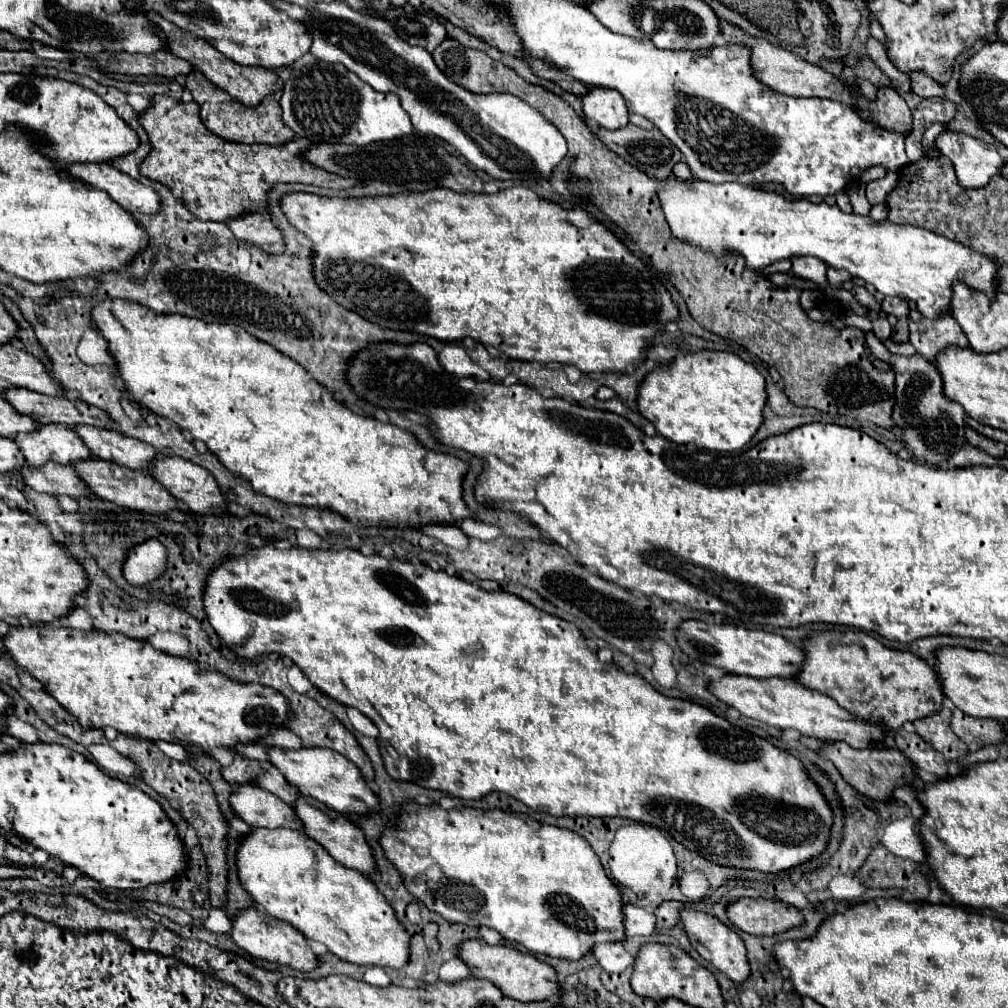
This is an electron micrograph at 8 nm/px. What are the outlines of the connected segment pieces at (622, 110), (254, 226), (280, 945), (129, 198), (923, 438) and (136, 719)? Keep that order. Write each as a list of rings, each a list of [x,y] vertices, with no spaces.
[[[593,87],[585,95],[579,95],[579,101],[583,105],[585,119],[595,121],[599,127],[613,131],[629,123],[625,101],[613,89]]]
[[[153,95],[151,105],[139,113],[139,125],[151,141],[151,153],[143,159],[139,171],[151,181],[173,189],[177,183],[183,187],[181,201],[201,221],[229,221],[237,241],[251,243],[267,253],[267,249],[283,247],[281,231],[271,223],[267,213],[253,213],[265,209],[265,195],[277,183],[313,183],[321,187],[335,187],[341,179],[333,173],[305,165],[299,153],[309,147],[305,139],[291,139],[283,145],[265,143],[235,143],[225,141],[205,129],[199,119],[199,105],[195,101],[183,103],[169,95]]]
[[[247,907],[247,909],[237,911],[237,915],[231,919],[231,925],[233,927],[231,927],[229,935],[235,941],[235,945],[255,959],[265,959],[265,961],[289,965],[297,971],[311,971],[317,965],[315,953],[309,949],[307,939],[297,929],[293,929],[285,921],[277,921],[277,919],[269,917],[267,913],[259,911],[257,907]]]
[[[73,163],[67,165],[67,173],[77,181],[105,191],[127,211],[151,215],[159,209],[159,197],[151,187],[145,187],[115,167],[109,167],[109,163]]]
[[[869,331],[867,345],[875,355],[887,361],[895,373],[895,405],[893,405],[893,423],[901,429],[903,445],[913,453],[913,459],[923,459],[927,465],[947,463],[963,445],[965,445],[965,411],[961,405],[951,403],[943,395],[941,377],[937,369],[923,359],[921,355],[901,357],[887,351],[887,347]]]
[[[55,623],[13,627],[3,637],[3,647],[11,659],[41,681],[45,691],[53,695],[85,729],[113,727],[125,735],[137,735],[149,741],[171,741],[187,747],[193,753],[207,753],[213,747],[233,747],[237,743],[255,741],[269,733],[269,729],[281,727],[287,719],[287,701],[271,687],[257,683],[239,683],[217,671],[201,669],[195,661],[185,657],[173,657],[153,649],[145,641],[137,641],[119,633],[105,631],[79,631],[61,627]]]

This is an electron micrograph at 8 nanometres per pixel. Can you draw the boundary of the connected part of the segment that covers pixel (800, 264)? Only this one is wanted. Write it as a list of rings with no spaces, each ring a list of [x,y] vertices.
[[[797,257],[797,259],[791,259],[793,261],[793,273],[801,279],[807,279],[807,281],[813,281],[815,285],[819,287],[825,287],[827,285],[827,279],[825,279],[825,271],[827,271],[827,265],[821,263],[821,259],[813,259],[813,257]]]

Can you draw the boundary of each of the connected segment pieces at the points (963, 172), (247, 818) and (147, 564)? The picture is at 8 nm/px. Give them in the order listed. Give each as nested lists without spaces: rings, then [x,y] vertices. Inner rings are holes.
[[[945,131],[939,135],[935,145],[945,157],[951,159],[957,181],[965,189],[985,187],[993,175],[1001,175],[1003,157],[993,145],[981,139],[965,133]]]
[[[253,781],[235,785],[233,793],[229,795],[229,805],[237,817],[241,817],[251,827],[301,829],[301,823],[295,817],[291,805],[283,803]]]
[[[147,539],[143,543],[127,549],[123,563],[123,575],[133,587],[143,587],[159,579],[167,569],[167,549],[157,539]]]

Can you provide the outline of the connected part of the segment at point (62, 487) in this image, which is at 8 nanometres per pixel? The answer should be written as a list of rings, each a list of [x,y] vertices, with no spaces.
[[[43,463],[39,467],[23,465],[19,469],[23,481],[41,493],[49,495],[69,495],[69,497],[91,497],[85,485],[75,475],[73,467],[57,465],[57,463]]]

